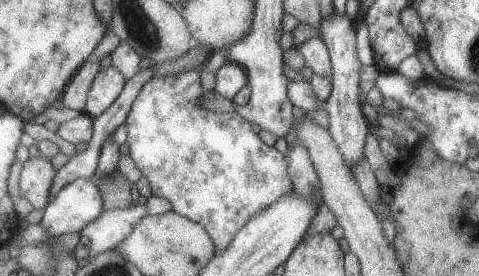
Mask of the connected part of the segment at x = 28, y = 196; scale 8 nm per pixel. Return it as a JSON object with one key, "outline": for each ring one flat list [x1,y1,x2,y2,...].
{"outline":[[41,155,28,157,22,163,18,177,18,191,36,211,44,211,48,205,48,193,52,187,54,173,56,170,49,160]]}

